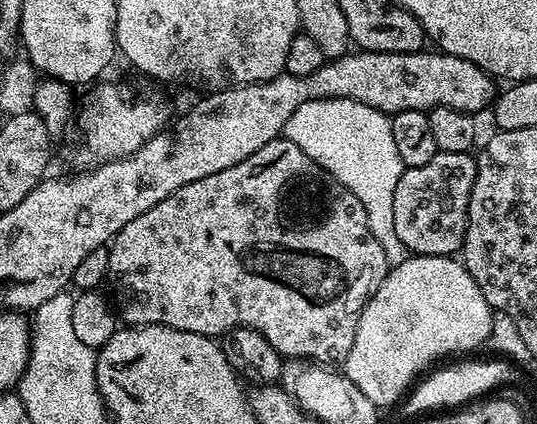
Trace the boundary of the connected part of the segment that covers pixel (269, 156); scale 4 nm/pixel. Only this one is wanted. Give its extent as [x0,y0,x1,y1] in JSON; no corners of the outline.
[109,138,388,362]

